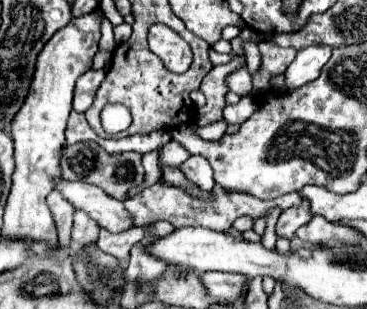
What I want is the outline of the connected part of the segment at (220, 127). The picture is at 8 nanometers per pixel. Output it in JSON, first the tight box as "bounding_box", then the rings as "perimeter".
{"bounding_box":[196,120,226,140],"perimeter":[[[220,120],[220,122],[214,122],[210,126],[198,127],[196,133],[204,140],[218,140],[222,138],[222,134],[226,132],[226,124]]]}

